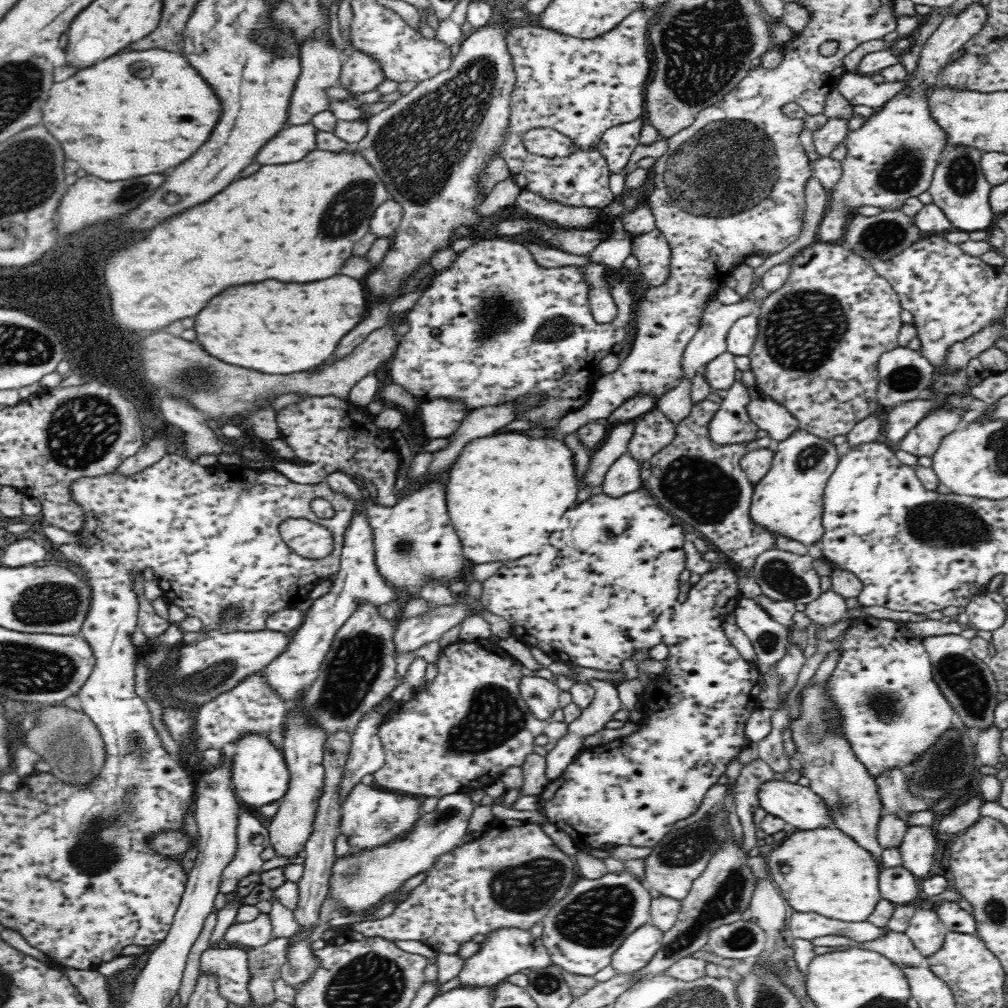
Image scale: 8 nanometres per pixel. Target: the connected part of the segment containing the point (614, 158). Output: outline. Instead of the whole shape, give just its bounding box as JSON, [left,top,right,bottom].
[600,115,646,174]

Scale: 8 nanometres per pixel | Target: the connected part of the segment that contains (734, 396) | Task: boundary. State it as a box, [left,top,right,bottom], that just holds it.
[710,379,759,444]

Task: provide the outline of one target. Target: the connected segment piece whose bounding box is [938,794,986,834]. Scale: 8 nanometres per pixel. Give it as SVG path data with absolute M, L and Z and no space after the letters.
M974 794L962 804L955 806L938 824L938 834L945 832L960 833L970 828L981 816L986 800L982 795Z

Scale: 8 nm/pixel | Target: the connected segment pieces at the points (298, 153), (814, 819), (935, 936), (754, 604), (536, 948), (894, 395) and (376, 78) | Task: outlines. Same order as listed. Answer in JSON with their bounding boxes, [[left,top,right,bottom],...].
[[256,122,315,166],[758,780,833,831],[905,908,948,957],[735,597,791,676],[459,928,553,985],[877,346,934,409],[339,51,384,96]]

